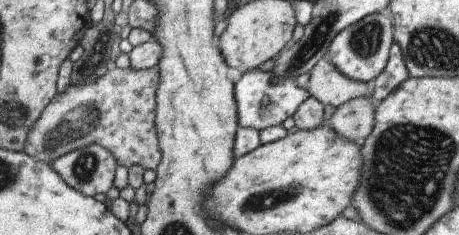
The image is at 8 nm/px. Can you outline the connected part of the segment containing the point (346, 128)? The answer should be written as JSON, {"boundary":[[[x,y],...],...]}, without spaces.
{"boundary":[[[353,98],[336,107],[327,123],[343,140],[361,143],[373,128],[375,107],[370,98]]]}

